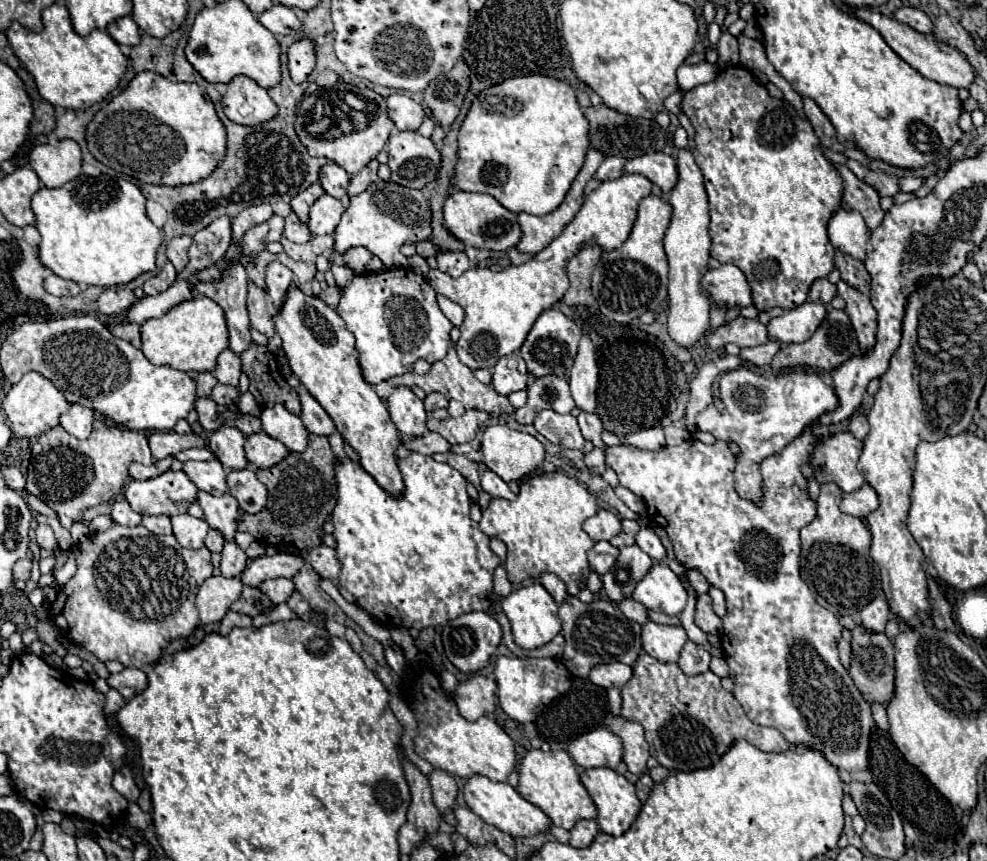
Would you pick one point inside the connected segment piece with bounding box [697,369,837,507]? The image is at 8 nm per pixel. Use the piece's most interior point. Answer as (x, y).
(770, 411)

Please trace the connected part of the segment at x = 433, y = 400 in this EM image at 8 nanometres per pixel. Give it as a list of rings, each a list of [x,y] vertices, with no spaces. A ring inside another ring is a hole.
[[[429,393],[427,399],[425,399],[425,411],[431,415],[435,409],[439,407],[447,407],[447,399],[441,395],[441,393]]]

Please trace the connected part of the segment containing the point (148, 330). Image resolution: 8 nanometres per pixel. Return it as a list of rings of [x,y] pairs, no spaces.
[[[195,295],[171,307],[163,317],[147,319],[141,325],[141,351],[153,365],[169,365],[185,373],[213,371],[219,353],[229,345],[227,337],[223,309],[215,301]]]

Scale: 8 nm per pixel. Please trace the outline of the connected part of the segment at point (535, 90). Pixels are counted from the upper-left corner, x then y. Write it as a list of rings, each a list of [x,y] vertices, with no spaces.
[[[539,75],[513,77],[485,89],[473,101],[459,129],[459,151],[451,185],[459,191],[491,195],[515,215],[547,215],[561,205],[585,161],[587,147],[587,119],[577,105],[575,91],[565,81]]]

